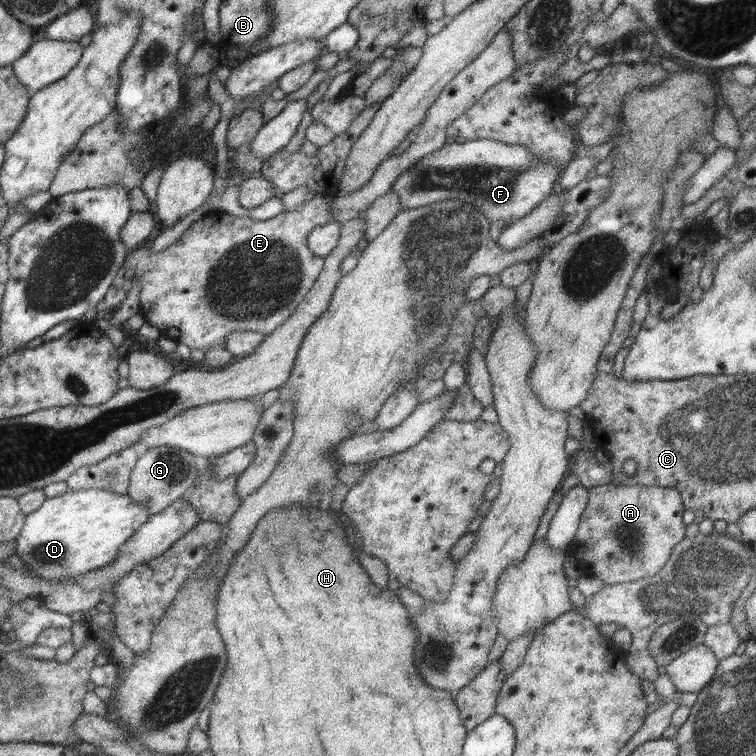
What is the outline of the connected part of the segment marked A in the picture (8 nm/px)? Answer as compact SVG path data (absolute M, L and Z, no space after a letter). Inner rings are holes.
M605 484L587 490L586 505L574 537L573 552L577 552L579 566L600 578L605 585L621 584L654 575L669 559L673 548L685 538L684 512L681 495L673 488L661 486L615 486Z

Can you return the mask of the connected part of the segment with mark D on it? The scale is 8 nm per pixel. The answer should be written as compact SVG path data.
M99 489L68 491L46 498L35 512L25 515L23 527L14 539L14 555L41 579L72 579L115 560L127 538L131 538L147 518L147 507L133 505L127 494Z

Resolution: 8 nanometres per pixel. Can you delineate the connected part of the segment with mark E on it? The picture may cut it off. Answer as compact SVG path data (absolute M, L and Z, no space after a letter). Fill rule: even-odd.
M334 190L314 193L305 203L276 213L267 220L234 217L218 208L214 209L195 219L173 244L161 252L150 252L148 247L128 252L112 285L125 292L137 285L140 288L139 312L148 324L158 328L161 335L182 342L189 349L197 348L204 352L210 346L223 347L225 335L235 331L250 330L269 334L291 314L321 273L324 258L310 252L306 238L310 230L330 221L328 200L334 197ZM127 270L133 270L131 278L125 278Z

